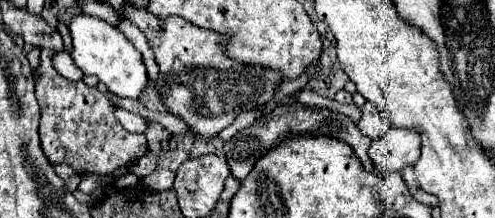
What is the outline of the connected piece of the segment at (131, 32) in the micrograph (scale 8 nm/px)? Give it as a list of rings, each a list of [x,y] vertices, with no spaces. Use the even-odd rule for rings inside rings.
[[[120,21],[120,23],[116,25],[116,29],[118,29],[120,33],[124,33],[124,37],[142,53],[144,65],[146,65],[146,69],[148,69],[148,77],[154,81],[156,75],[158,75],[158,65],[156,65],[156,61],[154,61],[154,53],[150,51],[150,45],[148,45],[146,37],[142,35],[142,31],[140,31],[138,27],[134,27],[130,21]]]

